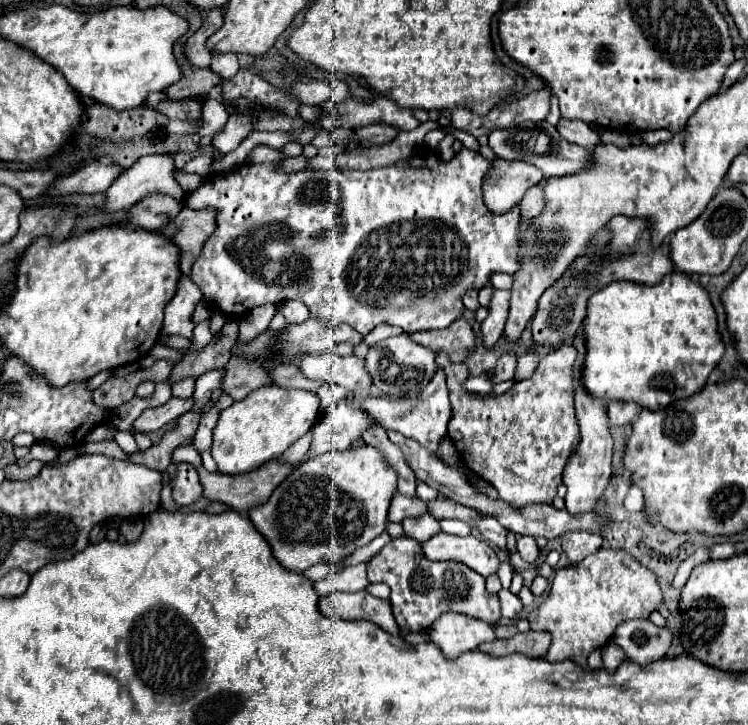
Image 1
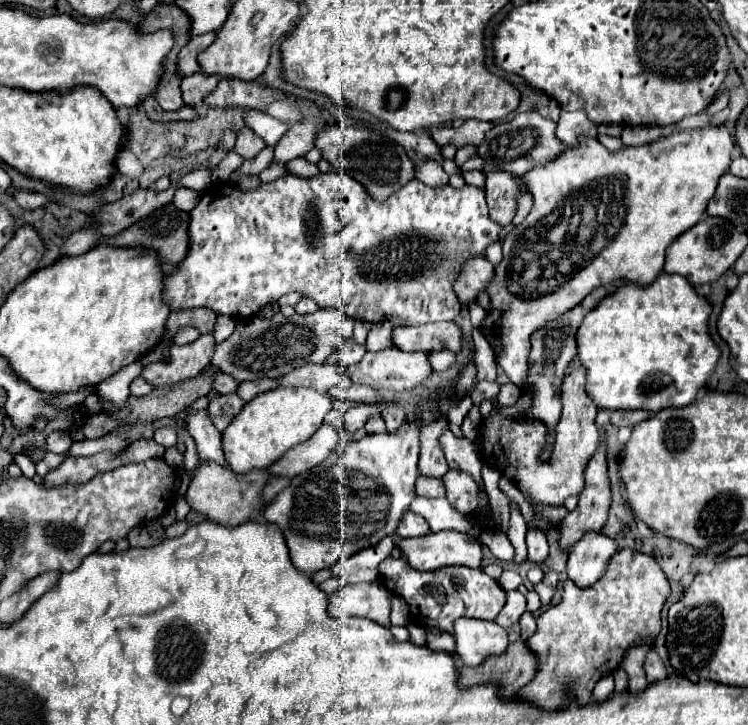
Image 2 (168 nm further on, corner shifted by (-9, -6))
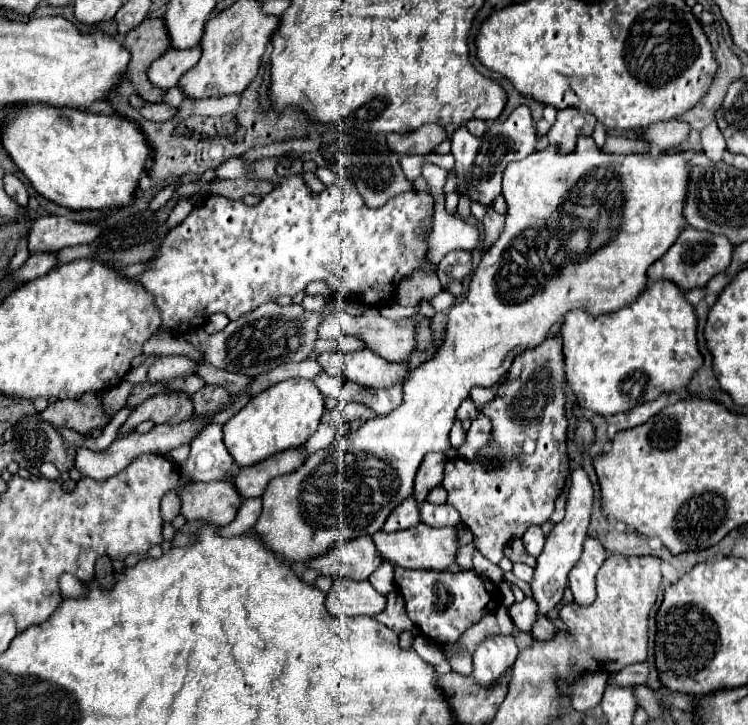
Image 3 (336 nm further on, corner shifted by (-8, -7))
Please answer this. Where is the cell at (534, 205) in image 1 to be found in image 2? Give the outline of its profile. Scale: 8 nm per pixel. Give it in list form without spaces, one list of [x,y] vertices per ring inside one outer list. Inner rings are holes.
[[[530,194],[522,196],[522,198],[518,200],[518,212],[516,212],[516,218],[514,218],[514,222],[522,222],[522,220],[526,220],[528,212],[532,210],[532,204],[534,204],[534,198],[532,198]]]

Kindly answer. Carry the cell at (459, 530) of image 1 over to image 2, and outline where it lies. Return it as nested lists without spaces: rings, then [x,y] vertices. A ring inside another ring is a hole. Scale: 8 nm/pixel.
[[[416,496],[414,502],[410,504],[410,510],[414,514],[426,518],[432,532],[456,530],[462,534],[470,534],[474,538],[480,536],[480,528],[474,522],[474,518],[464,516],[458,510],[454,510],[454,506],[450,506],[450,502],[446,502],[446,498],[420,498],[420,496]]]

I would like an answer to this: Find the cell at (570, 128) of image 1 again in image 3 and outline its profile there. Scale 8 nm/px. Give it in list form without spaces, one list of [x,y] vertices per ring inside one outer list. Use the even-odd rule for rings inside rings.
[[[561,109],[557,111],[557,121],[547,133],[547,141],[557,147],[561,155],[571,153],[577,145],[577,135],[591,135],[595,117],[579,109]]]

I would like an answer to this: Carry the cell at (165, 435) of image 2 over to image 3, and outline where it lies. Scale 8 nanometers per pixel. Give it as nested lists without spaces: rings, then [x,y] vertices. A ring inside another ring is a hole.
[[[157,393],[143,401],[129,415],[126,422],[117,429],[117,437],[122,438],[133,431],[139,423],[151,419],[153,423],[179,423],[193,415],[193,399],[189,393]]]

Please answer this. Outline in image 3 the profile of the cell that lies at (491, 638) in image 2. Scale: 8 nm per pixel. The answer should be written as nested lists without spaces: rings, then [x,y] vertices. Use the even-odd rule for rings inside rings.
[[[491,635],[489,639],[485,639],[485,643],[479,643],[473,653],[475,681],[483,687],[491,687],[505,675],[507,669],[513,667],[517,653],[519,649],[513,635]]]

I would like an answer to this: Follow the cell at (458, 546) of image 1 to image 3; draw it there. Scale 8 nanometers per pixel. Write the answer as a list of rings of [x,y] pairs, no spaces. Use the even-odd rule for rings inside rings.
[[[419,523],[417,527],[409,527],[395,533],[377,531],[377,535],[371,537],[377,549],[377,555],[393,565],[405,567],[405,569],[433,569],[443,571],[445,567],[455,563],[457,553],[457,533],[453,527],[429,527],[427,523]]]

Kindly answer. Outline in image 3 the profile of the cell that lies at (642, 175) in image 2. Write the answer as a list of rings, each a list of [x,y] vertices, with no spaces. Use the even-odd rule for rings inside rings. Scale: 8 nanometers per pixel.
[[[579,137],[575,149],[577,151],[573,151],[569,155],[559,155],[553,145],[547,145],[545,149],[535,151],[535,153],[531,153],[529,157],[525,157],[521,161],[511,161],[507,165],[505,175],[503,175],[503,197],[505,197],[505,203],[507,203],[505,227],[501,229],[499,239],[483,253],[477,269],[471,275],[469,289],[467,289],[465,297],[451,307],[447,327],[445,327],[445,335],[443,335],[443,343],[439,345],[437,353],[431,359],[423,361],[413,371],[409,371],[409,375],[403,383],[403,401],[401,401],[401,405],[397,409],[393,409],[389,415],[369,419],[357,431],[349,429],[349,431],[341,433],[329,449],[321,449],[321,451],[309,455],[305,459],[305,463],[297,471],[293,471],[293,475],[281,475],[277,479],[273,479],[273,483],[269,483],[267,491],[263,493],[263,511],[257,519],[257,523],[253,525],[251,533],[257,535],[273,553],[283,557],[285,561],[307,561],[315,555],[321,555],[321,553],[329,551],[329,547],[333,547],[333,543],[337,543],[339,539],[353,539],[357,535],[365,535],[365,533],[373,535],[377,531],[381,531],[381,527],[383,527],[387,515],[393,511],[393,507],[397,507],[401,501],[405,501],[413,493],[413,479],[415,479],[415,473],[417,473],[417,467],[419,467],[421,459],[431,451],[447,453],[447,449],[451,449],[449,431],[451,431],[453,421],[455,421],[455,411],[461,405],[461,401],[469,397],[469,391],[473,387],[493,387],[509,371],[513,359],[517,355],[521,355],[523,351],[527,351],[531,347],[537,347],[547,337],[551,327],[565,317],[565,313],[569,313],[573,309],[585,309],[593,317],[603,315],[603,313],[613,313],[613,311],[629,305],[645,289],[645,279],[647,279],[645,273],[647,273],[649,265],[653,261],[657,261],[673,245],[679,231],[683,229],[681,203],[685,201],[685,195],[687,195],[687,175],[685,175],[685,163],[687,163],[685,157],[687,155],[685,153],[611,155],[611,153],[599,151],[591,137]]]

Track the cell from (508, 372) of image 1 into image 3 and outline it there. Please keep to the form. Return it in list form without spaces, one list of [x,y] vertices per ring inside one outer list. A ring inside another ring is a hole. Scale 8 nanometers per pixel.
[[[465,399],[461,405],[459,405],[459,409],[457,409],[457,419],[459,421],[465,421],[465,419],[475,419],[477,417],[477,407],[475,407],[475,403],[471,401],[471,399]]]

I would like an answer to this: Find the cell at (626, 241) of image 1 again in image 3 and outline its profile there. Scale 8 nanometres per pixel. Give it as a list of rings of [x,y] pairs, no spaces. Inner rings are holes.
[[[555,335],[555,337],[545,339],[539,347],[521,353],[521,355],[513,361],[513,365],[511,365],[509,373],[505,375],[503,383],[499,385],[495,399],[483,405],[481,413],[483,413],[485,417],[489,417],[489,421],[491,421],[491,437],[489,437],[489,443],[479,449],[479,455],[481,455],[489,465],[485,467],[483,463],[477,463],[477,459],[467,461],[467,459],[463,459],[463,457],[453,459],[453,461],[447,461],[447,465],[445,465],[443,487],[445,487],[447,493],[449,493],[447,503],[453,505],[453,507],[459,511],[461,523],[467,525],[467,527],[473,531],[473,545],[475,545],[491,563],[499,563],[499,561],[505,557],[505,555],[503,555],[505,545],[507,545],[511,539],[521,537],[529,525],[543,525],[543,523],[551,517],[551,513],[553,513],[553,501],[555,501],[555,497],[563,491],[565,479],[567,479],[567,475],[569,475],[569,457],[567,457],[567,427],[569,427],[569,421],[567,421],[567,413],[565,413],[565,393],[563,393],[563,385],[565,385],[565,373],[563,373],[563,359],[561,359],[561,337]]]

